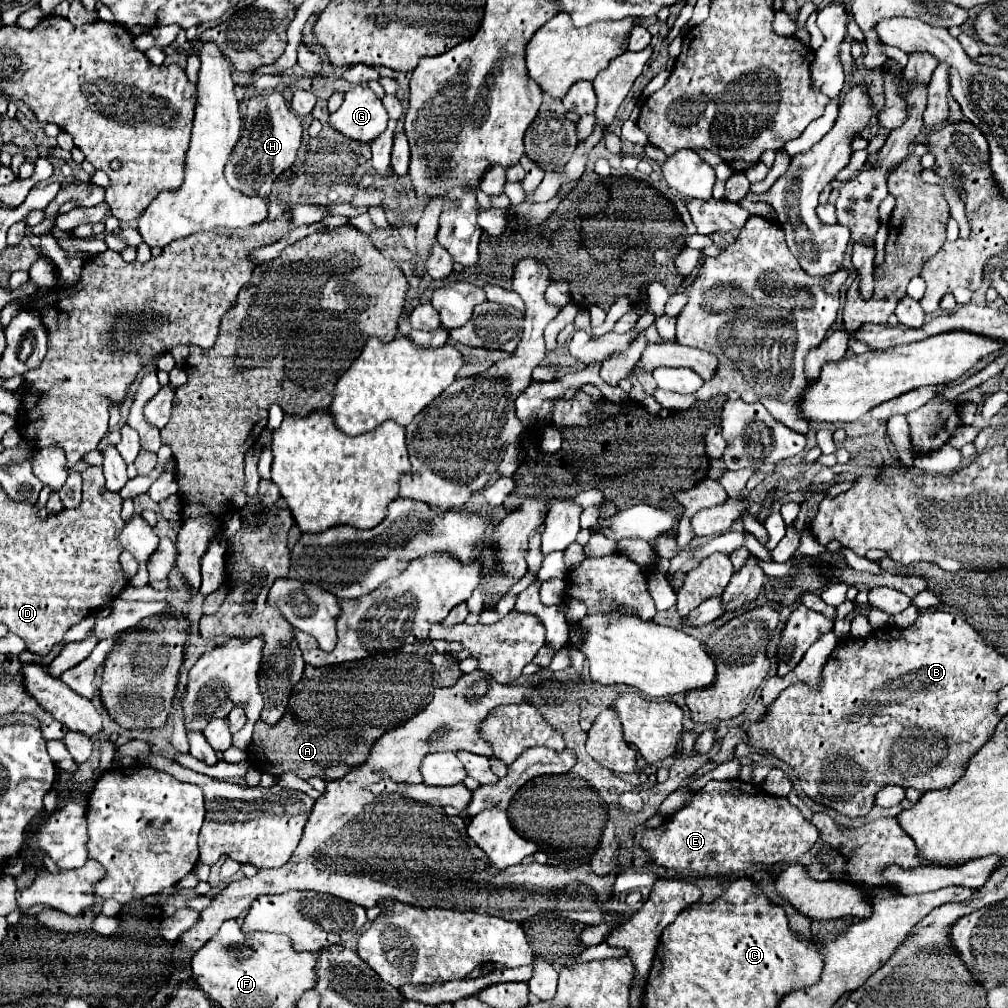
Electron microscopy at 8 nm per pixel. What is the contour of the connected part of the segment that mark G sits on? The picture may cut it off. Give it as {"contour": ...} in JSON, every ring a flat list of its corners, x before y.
{"contour":[[357,85,349,89,345,93,343,105,329,117,329,125,335,131,365,145,377,139,385,131,387,123,387,109,367,85]]}

